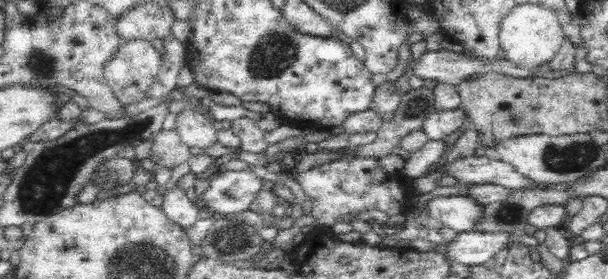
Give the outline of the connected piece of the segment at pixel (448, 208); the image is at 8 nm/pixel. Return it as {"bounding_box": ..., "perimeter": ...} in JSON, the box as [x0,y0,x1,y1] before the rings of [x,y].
{"bounding_box":[425,195,481,232],"perimeter":[[[453,195],[429,199],[425,208],[426,215],[431,219],[439,219],[444,227],[455,229],[457,232],[471,230],[477,217],[481,215],[481,204],[467,196]]]}

